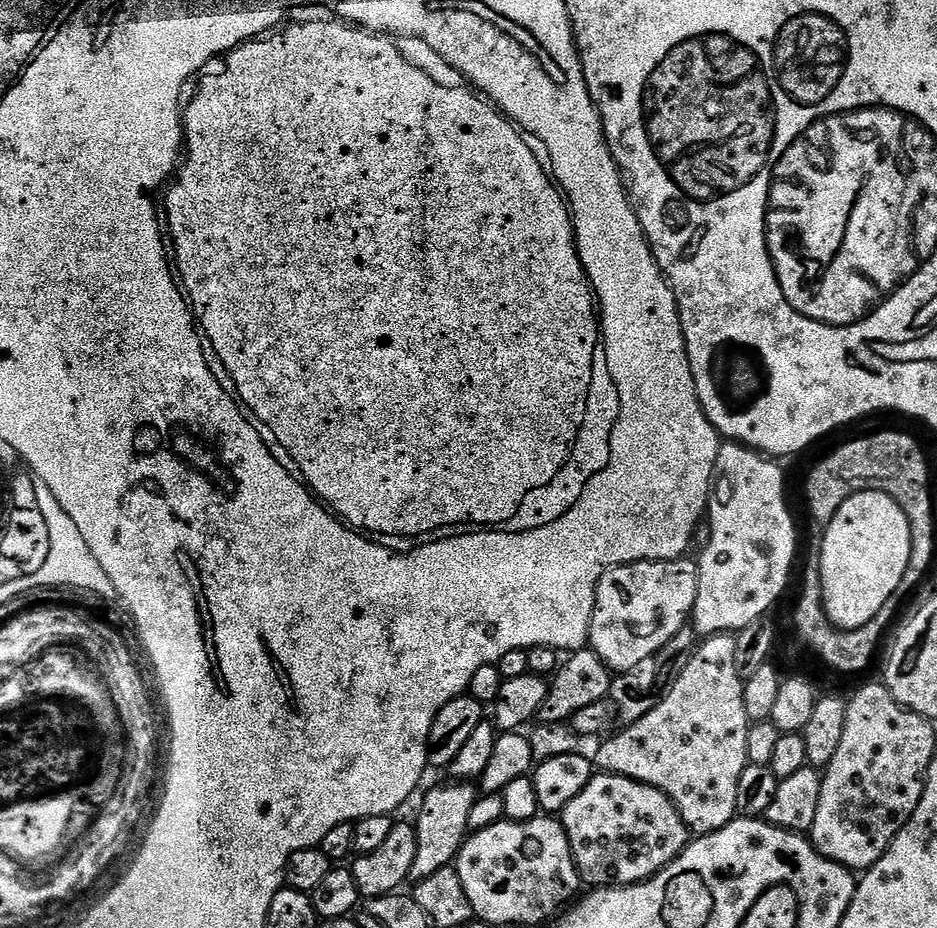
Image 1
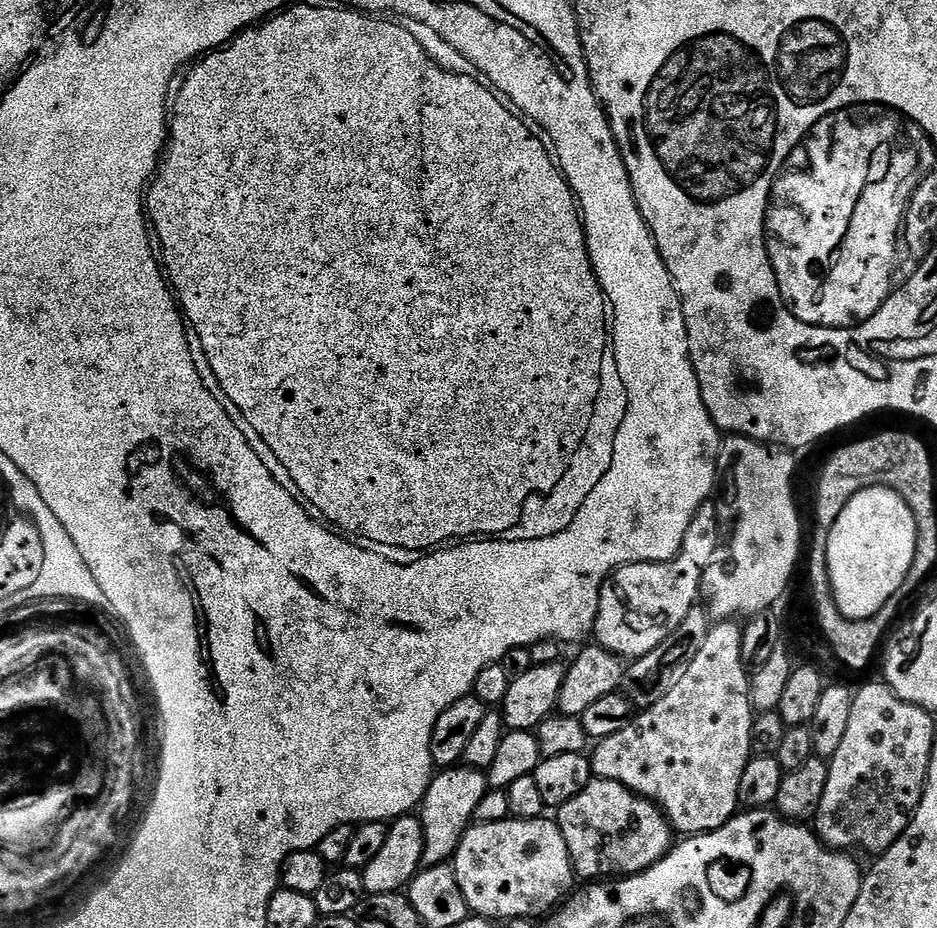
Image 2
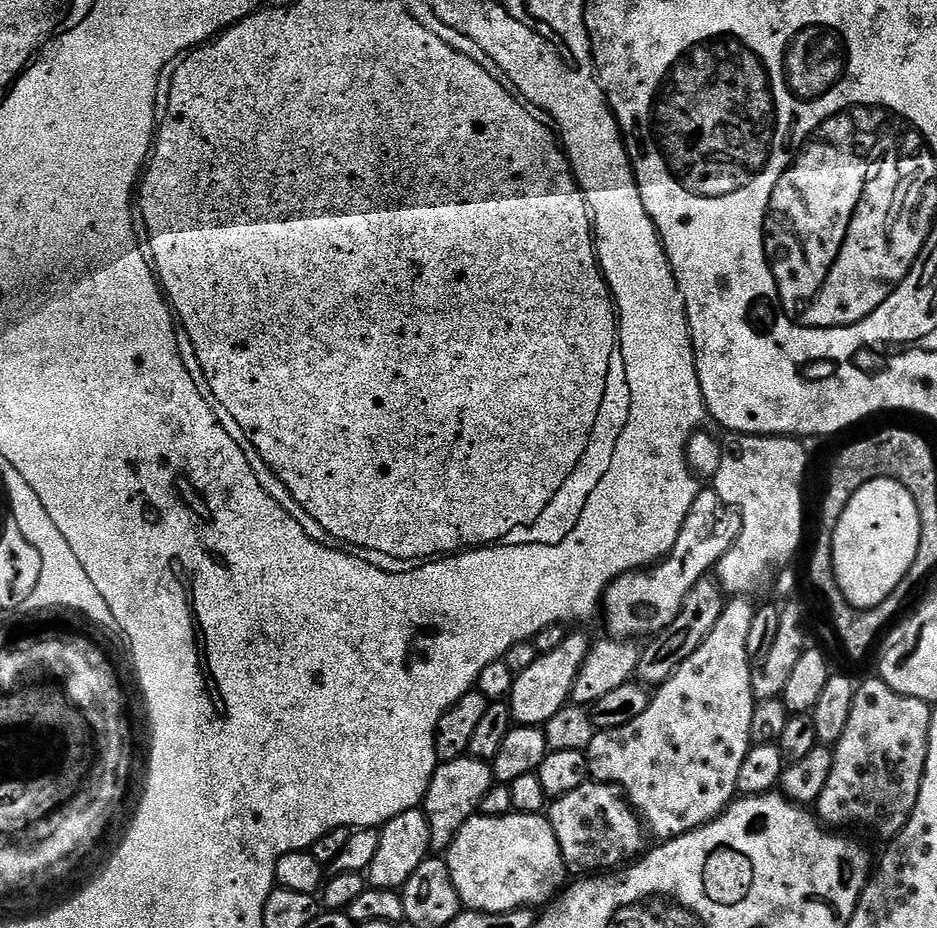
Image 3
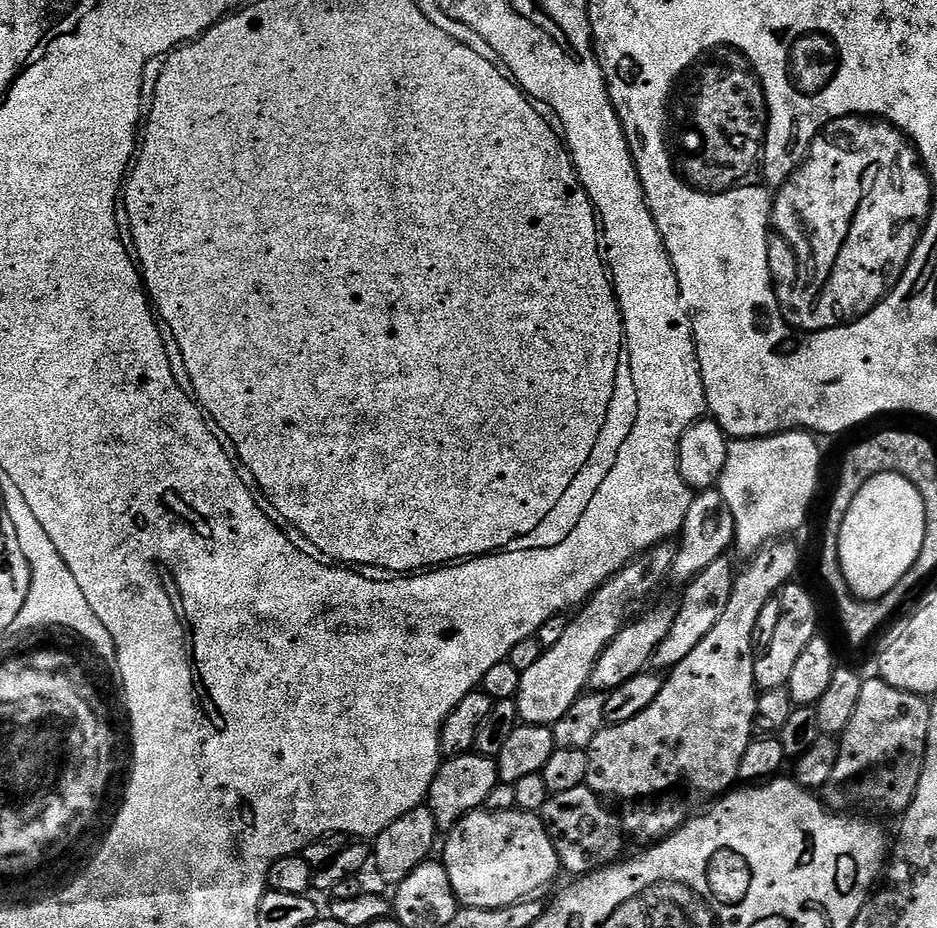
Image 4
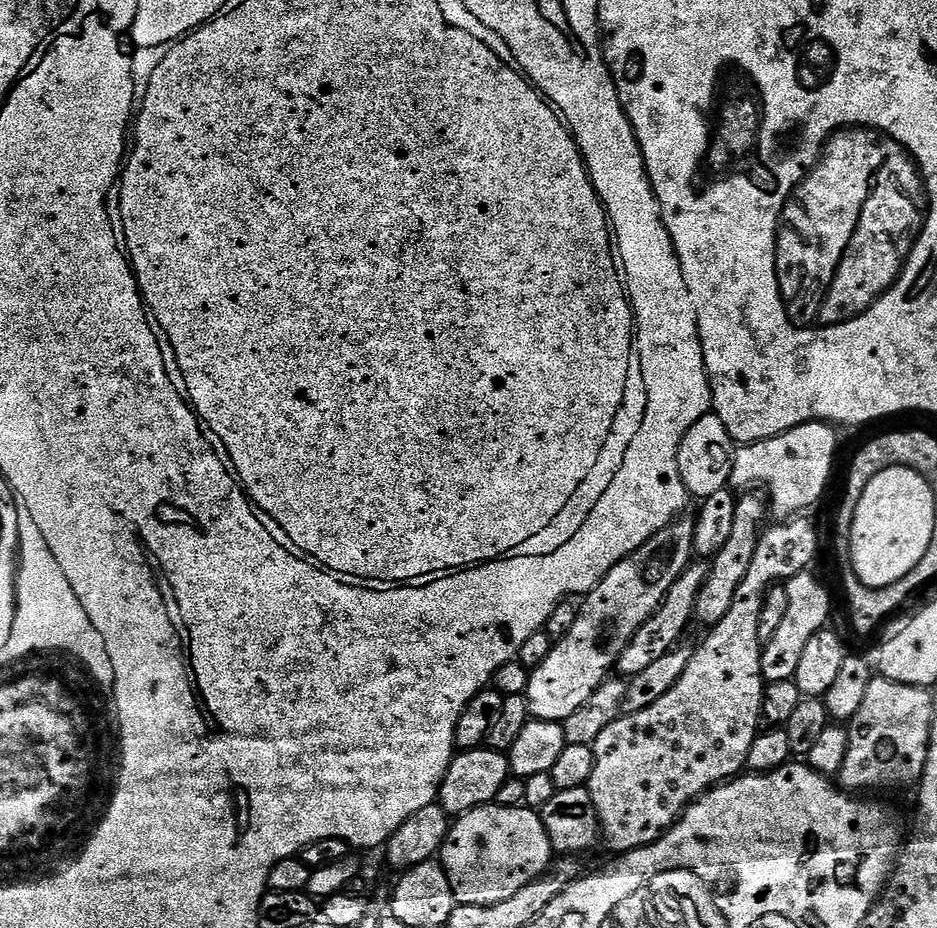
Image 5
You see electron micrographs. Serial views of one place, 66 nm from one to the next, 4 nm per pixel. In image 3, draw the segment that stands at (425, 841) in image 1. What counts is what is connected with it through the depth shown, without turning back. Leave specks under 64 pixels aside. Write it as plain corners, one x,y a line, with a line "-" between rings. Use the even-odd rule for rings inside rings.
465,754
456,760
437,763
422,805
422,811
430,822
433,849
447,850
454,843
458,830
462,830
468,819
480,812
482,798
490,791
493,783
492,766
487,760
474,760

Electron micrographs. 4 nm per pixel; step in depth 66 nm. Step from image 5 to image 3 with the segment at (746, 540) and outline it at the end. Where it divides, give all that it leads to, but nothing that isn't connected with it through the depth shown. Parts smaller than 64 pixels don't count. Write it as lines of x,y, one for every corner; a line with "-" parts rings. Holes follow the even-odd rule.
707,574
695,582
693,589
686,594
681,612
674,618
674,622
654,636
651,641
653,644
649,648
645,647
641,651
640,661
636,667
639,683
652,690
666,683
678,670
678,666
682,666
682,662
686,658
690,658
690,654
694,654
694,650
698,650
698,646
702,646
702,642
706,642
706,634
710,634
710,630
714,630
718,618
722,618
725,603
726,593
715,575

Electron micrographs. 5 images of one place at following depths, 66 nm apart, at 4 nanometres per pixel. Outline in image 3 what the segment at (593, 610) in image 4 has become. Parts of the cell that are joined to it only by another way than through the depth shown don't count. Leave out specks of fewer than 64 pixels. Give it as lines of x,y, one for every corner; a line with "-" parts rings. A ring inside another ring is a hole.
572,630
562,646
558,646
558,650
550,650
550,654
545,656
537,655
534,666
519,672
512,687
510,707
513,721
520,726
542,726
547,720
554,718
554,714
558,714
558,710
569,703
578,670
589,651
590,640
582,633

